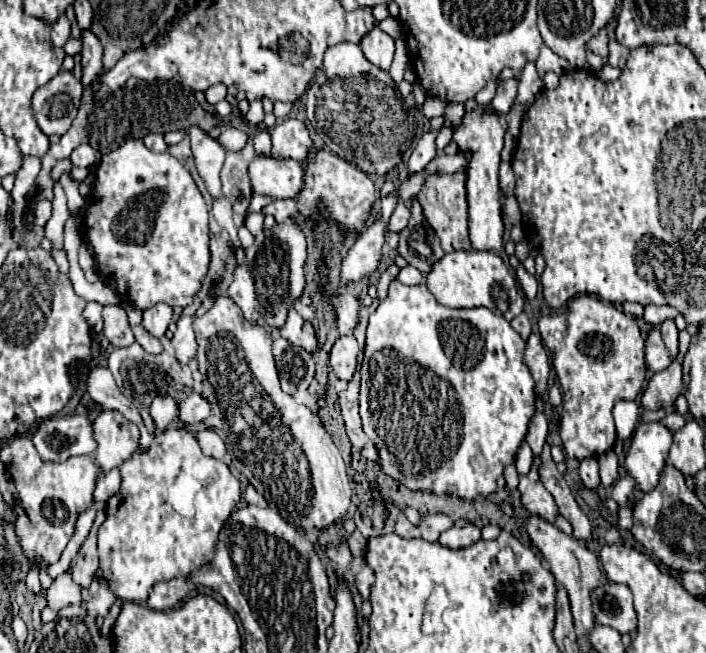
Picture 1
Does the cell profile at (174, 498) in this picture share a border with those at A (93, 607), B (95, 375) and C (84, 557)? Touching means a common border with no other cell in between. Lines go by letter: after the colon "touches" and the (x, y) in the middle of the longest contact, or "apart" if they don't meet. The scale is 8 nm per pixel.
A: touches (108, 587)
B: touches (148, 447)
C: touches (96, 545)

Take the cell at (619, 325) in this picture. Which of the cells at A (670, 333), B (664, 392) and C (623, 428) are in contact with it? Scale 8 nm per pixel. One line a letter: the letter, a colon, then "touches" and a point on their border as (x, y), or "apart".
A: apart
B: touches (644, 387)
C: touches (613, 414)

